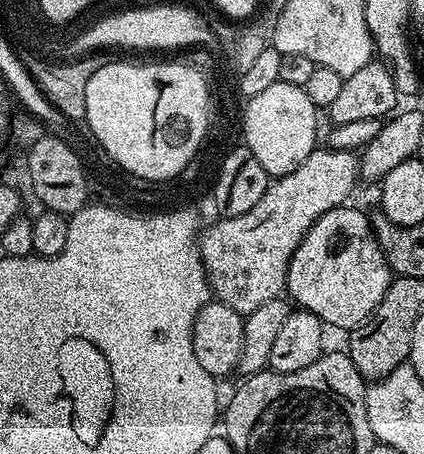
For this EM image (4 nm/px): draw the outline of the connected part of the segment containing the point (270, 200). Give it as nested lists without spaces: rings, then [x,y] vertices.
[[[317,148],[313,150],[294,172],[269,181],[266,192],[250,212],[242,212],[242,216],[233,218],[221,217],[208,231],[199,235],[200,258],[204,262],[204,271],[208,277],[211,293],[221,302],[225,302],[234,312],[247,316],[254,308],[262,308],[262,304],[270,304],[270,300],[281,297],[288,284],[288,265],[292,253],[302,244],[306,232],[326,212],[345,205],[360,178],[360,160],[353,151],[333,148]]]

